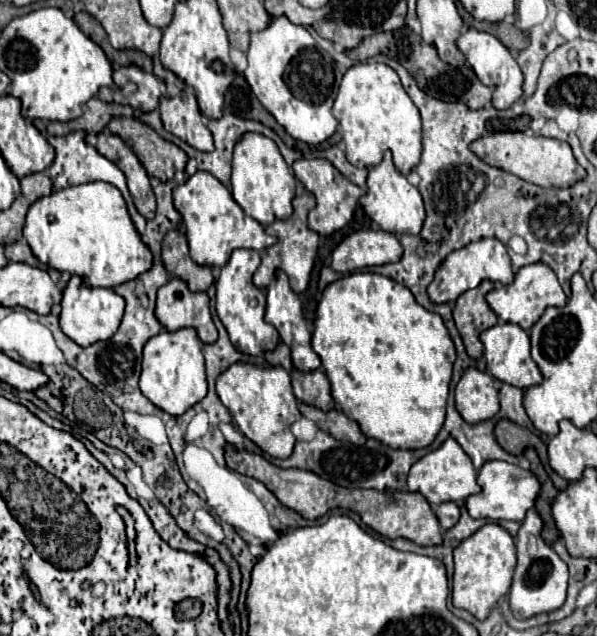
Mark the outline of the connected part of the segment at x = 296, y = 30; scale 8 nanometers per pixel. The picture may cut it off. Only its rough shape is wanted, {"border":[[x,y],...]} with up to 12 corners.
{"border":[[307,28],[251,34],[243,74],[289,136],[321,144],[343,74]]}

